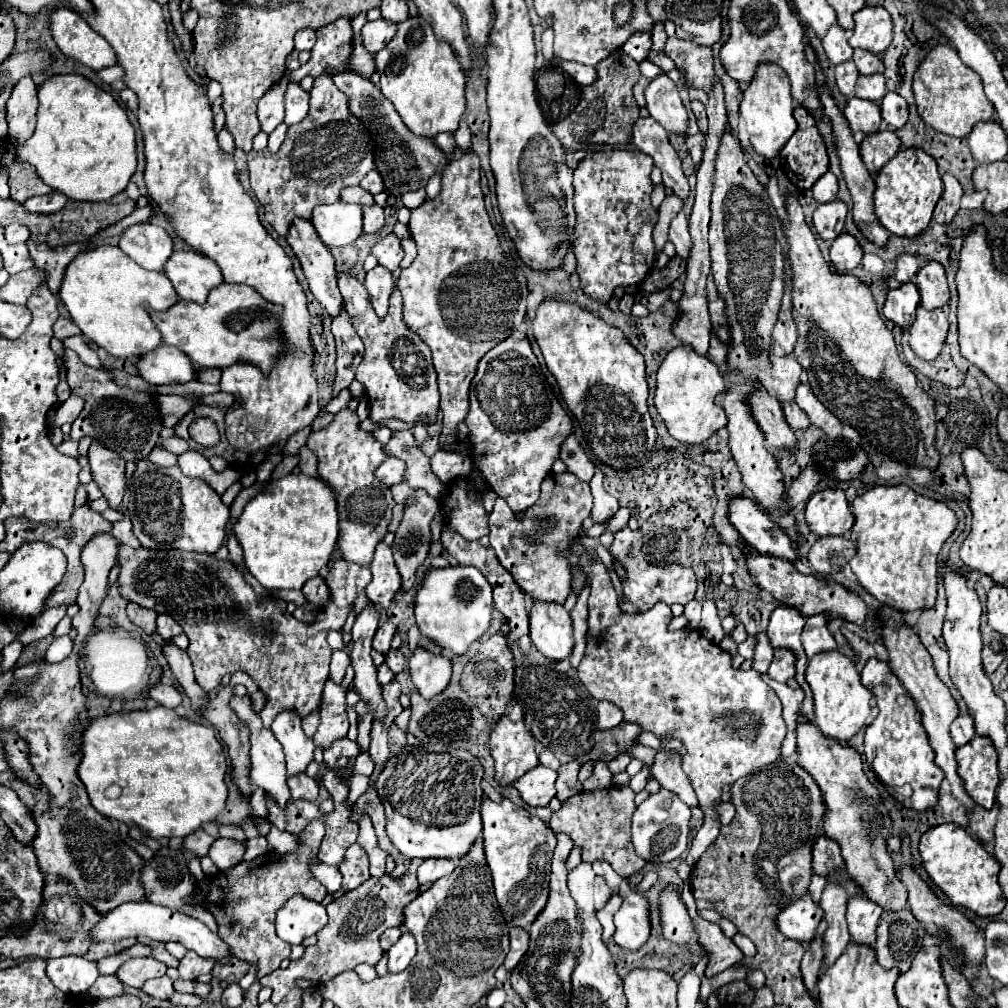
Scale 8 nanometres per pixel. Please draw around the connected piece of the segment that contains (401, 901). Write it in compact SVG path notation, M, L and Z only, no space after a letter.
M384 874L380 878L372 876L356 890L350 890L344 896L334 898L330 904L326 904L328 922L316 934L318 942L314 946L308 946L304 954L298 960L290 962L286 970L274 970L272 974L266 976L266 986L272 988L270 1002L280 1004L288 992L298 988L298 980L310 980L314 984L322 984L346 970L354 970L354 966L362 962L376 966L378 960L384 956L378 944L380 934L390 926L400 926L402 922L400 914L404 906L418 896L418 888L420 886L414 874L404 874L402 878L394 878L392 874Z

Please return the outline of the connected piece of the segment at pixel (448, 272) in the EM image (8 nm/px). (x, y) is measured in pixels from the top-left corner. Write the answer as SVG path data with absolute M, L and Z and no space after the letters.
M456 150L448 158L442 172L442 190L436 198L426 198L418 208L412 210L408 222L410 234L418 244L416 260L402 270L398 290L404 296L404 322L412 328L432 350L434 368L440 386L440 412L442 412L442 434L440 446L454 446L458 442L458 424L468 416L468 390L476 374L480 358L504 338L508 338L526 318L526 296L528 286L524 274L516 272L500 250L498 236L484 208L484 194L480 188L480 160L472 150Z

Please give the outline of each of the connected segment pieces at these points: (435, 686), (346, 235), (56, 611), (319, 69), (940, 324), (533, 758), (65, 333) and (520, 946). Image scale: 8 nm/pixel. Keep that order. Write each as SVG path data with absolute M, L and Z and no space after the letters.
M416 650L410 658L410 678L422 698L432 700L450 684L452 664L444 656L434 656L426 650Z
M348 202L316 206L312 224L326 246L348 246L362 234L362 208Z
M58 606L58 608L48 608L48 610L44 610L20 636L18 636L18 640L22 642L22 644L30 644L30 642L36 642L36 640L42 640L42 638L46 638L46 636L50 636L52 632L54 632L54 628L56 628L56 624L64 618L64 614L66 614L66 608L62 606Z
M340 18L332 24L316 30L316 36L318 36L318 40L312 48L310 60L290 74L290 78L294 82L300 82L306 74L316 78L316 76L324 74L328 66L332 66L334 72L346 70L346 68L342 68L342 64L348 60L348 56L352 52L350 20Z
M918 306L914 322L906 330L910 348L914 350L916 356L924 360L934 360L940 354L942 344L946 340L946 332L948 332L946 314L938 308L926 310L922 306Z
M502 716L496 724L496 728L490 734L490 752L496 762L496 780L502 786L514 784L520 776L524 776L528 770L538 766L538 756L534 752L534 738L526 730L524 722L512 722L508 716Z
M58 318L56 320L56 324L54 324L54 336L58 340L64 340L64 338L74 336L74 334L80 334L80 330L76 330L76 326L70 320L66 320L66 318Z
M518 926L510 928L510 952L506 954L506 960L504 960L504 966L508 972L520 962L526 950L528 950L528 932Z

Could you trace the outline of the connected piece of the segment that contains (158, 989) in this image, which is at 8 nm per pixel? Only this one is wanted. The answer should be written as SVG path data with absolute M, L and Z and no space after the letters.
M160 976L156 980L146 982L142 986L142 992L146 992L148 996L154 996L154 998L170 998L174 994L174 986L168 976Z

